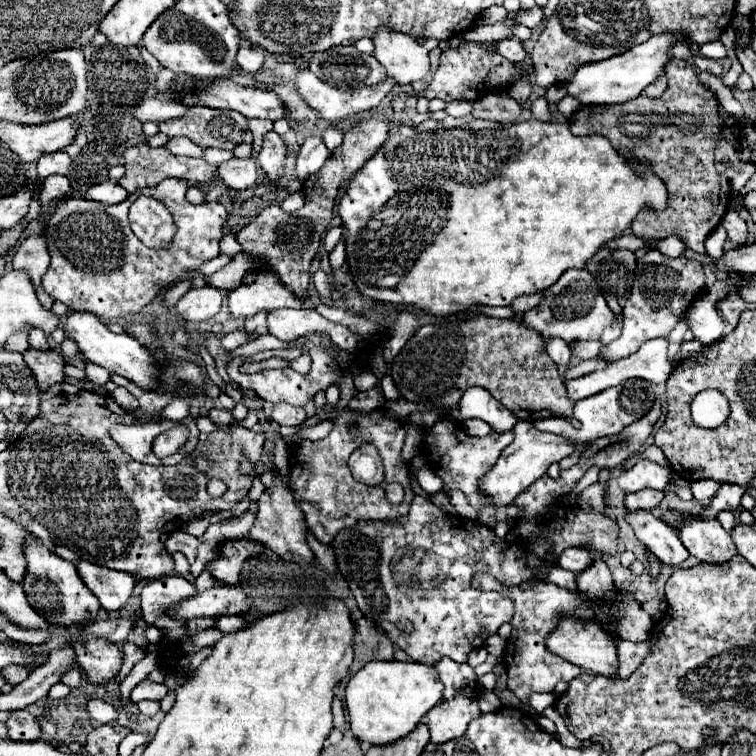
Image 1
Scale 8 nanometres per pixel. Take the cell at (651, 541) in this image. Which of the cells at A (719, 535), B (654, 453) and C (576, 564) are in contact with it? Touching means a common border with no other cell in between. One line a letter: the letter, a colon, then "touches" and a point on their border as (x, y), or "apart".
A: touches (681, 542)
B: apart
C: apart

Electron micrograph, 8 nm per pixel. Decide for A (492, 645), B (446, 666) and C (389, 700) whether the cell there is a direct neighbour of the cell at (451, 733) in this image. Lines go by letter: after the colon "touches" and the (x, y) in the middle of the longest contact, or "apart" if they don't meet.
A: apart
B: touches (463, 694)
C: touches (431, 709)

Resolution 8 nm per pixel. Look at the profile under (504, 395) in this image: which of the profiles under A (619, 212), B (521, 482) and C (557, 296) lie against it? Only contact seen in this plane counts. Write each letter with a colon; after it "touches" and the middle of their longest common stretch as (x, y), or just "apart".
A: touches (451, 315)
B: touches (528, 422)
C: touches (535, 330)

